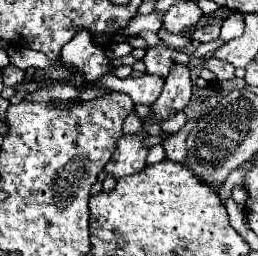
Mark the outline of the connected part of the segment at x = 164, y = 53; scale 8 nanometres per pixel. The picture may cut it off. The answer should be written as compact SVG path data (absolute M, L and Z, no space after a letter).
M216 39L216 41L212 41L212 43L202 43L194 53L182 53L182 51L178 51L178 49L168 47L168 45L148 47L142 61L144 61L144 65L146 65L146 73L148 73L148 75L158 75L158 77L166 79L168 73L170 73L170 69L172 69L176 63L188 65L192 59L210 55L210 53L212 53L214 49L218 49L220 45L224 45L222 39Z

